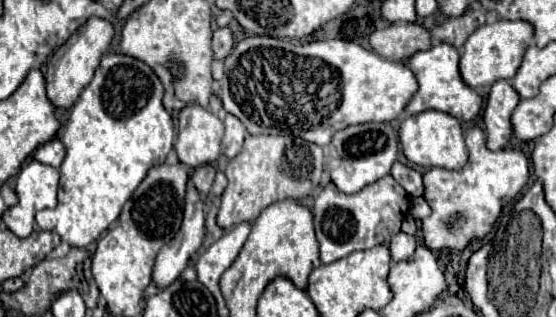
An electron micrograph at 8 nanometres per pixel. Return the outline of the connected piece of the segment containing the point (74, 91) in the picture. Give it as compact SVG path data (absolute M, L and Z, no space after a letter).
M89 19L81 29L77 29L51 57L47 65L47 97L57 109L69 109L73 107L75 99L81 95L83 87L91 81L91 75L99 67L101 55L107 51L109 43L113 39L113 25L107 23L105 19Z

